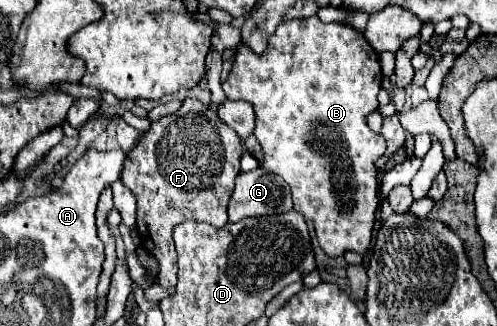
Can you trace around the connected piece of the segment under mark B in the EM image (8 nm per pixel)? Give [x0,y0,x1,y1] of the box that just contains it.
[223,16,385,256]

